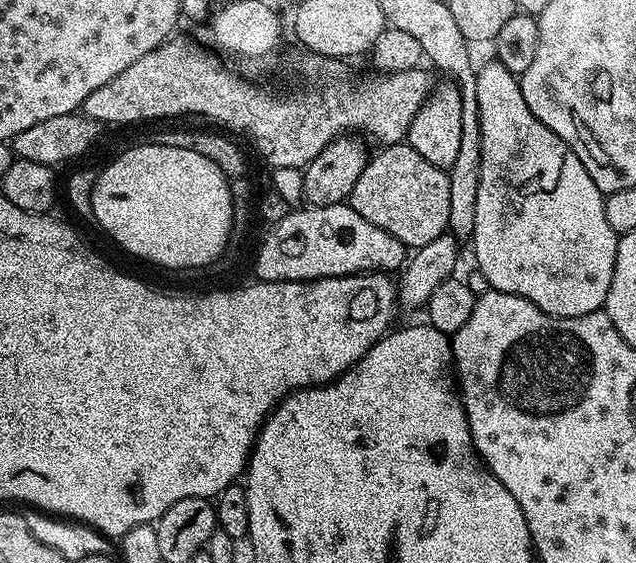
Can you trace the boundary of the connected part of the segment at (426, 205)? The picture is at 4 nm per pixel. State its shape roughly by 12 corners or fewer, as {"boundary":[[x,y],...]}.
{"boundary":[[409,142],[371,154],[348,202],[417,249],[447,234],[449,177]]}

